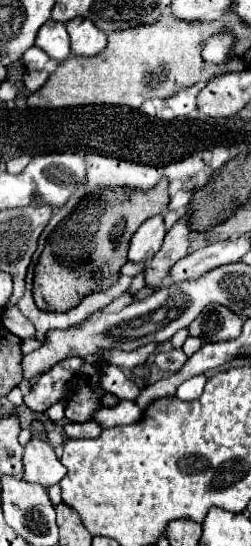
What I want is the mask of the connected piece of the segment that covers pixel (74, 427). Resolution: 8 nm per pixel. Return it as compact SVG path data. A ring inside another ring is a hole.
M86 421L86 423L68 423L68 425L64 425L64 433L70 439L92 439L92 437L98 437L102 433L102 429L94 421Z

